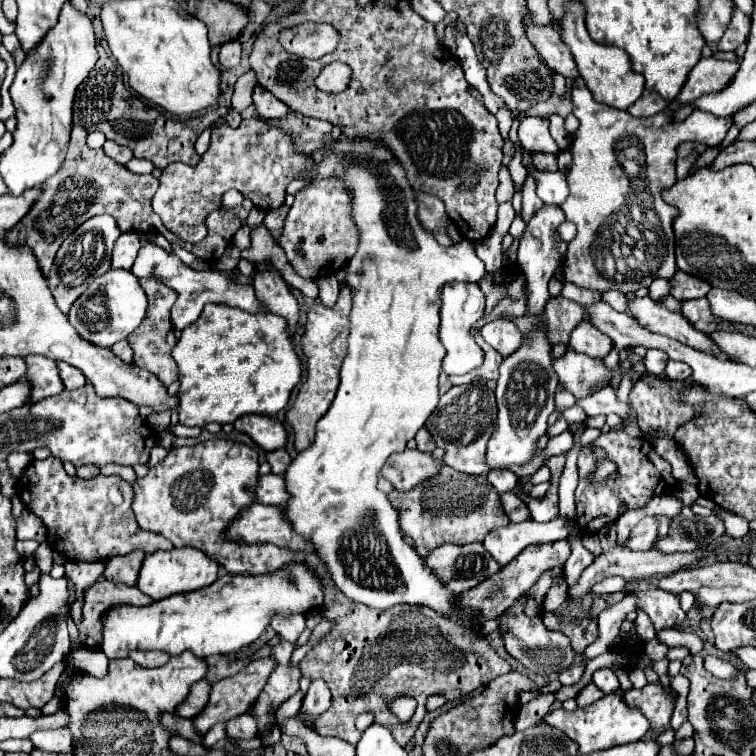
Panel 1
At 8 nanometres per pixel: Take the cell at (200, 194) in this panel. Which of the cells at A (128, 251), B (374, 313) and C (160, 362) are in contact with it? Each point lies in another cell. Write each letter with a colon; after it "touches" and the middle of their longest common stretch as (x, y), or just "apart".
A: apart
B: touches (306, 170)
C: apart

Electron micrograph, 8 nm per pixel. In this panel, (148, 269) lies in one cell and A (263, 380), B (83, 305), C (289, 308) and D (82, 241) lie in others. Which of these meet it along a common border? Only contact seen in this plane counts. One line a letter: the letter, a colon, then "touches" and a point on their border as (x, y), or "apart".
A: touches (222, 305)
B: touches (134, 274)
C: touches (258, 298)
D: apart

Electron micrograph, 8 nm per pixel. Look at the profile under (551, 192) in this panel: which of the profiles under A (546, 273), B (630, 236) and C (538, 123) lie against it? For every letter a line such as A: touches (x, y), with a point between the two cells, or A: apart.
A: touches (552, 205)
B: touches (568, 190)
C: touches (526, 150)

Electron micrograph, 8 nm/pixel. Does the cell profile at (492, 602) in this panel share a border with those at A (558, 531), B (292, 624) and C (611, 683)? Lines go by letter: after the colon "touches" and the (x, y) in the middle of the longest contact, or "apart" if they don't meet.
A: touches (529, 546)
B: apart
C: apart

